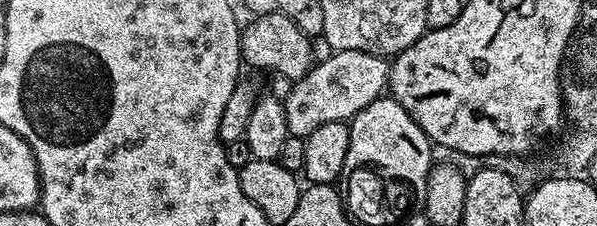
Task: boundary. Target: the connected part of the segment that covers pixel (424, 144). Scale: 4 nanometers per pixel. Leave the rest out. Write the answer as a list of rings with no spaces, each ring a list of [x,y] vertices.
[[[382,98],[371,102],[359,114],[355,114],[352,120],[348,121],[349,145],[347,146],[347,162],[352,164],[377,164],[377,168],[382,168],[384,172],[389,172],[389,176],[401,176],[409,180],[409,184],[428,184],[428,174],[432,170],[435,157],[434,145],[429,136],[399,106],[399,102],[392,98]]]

